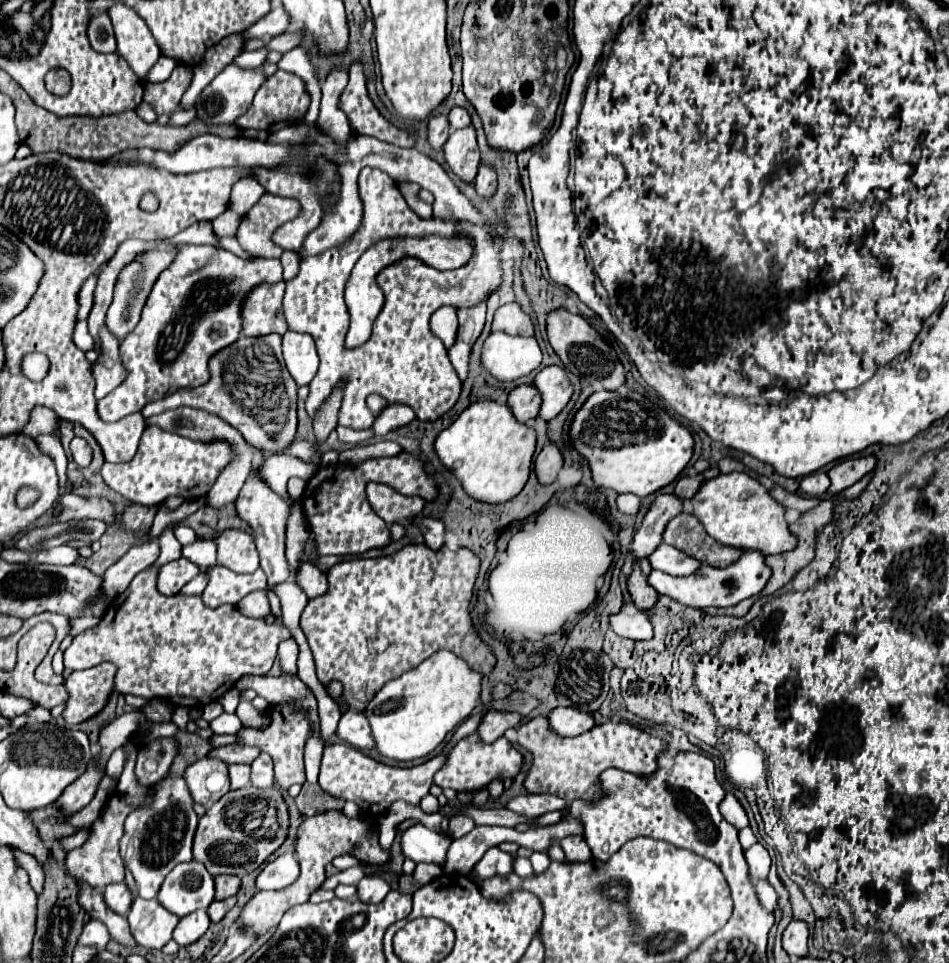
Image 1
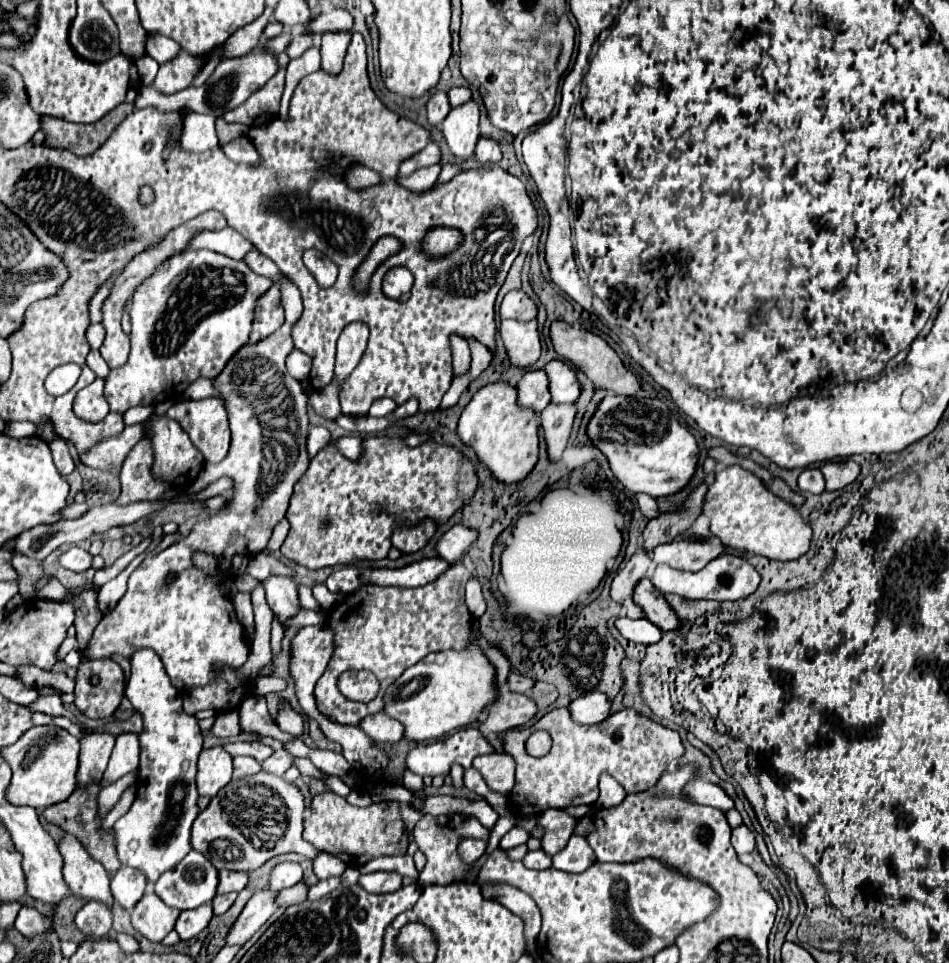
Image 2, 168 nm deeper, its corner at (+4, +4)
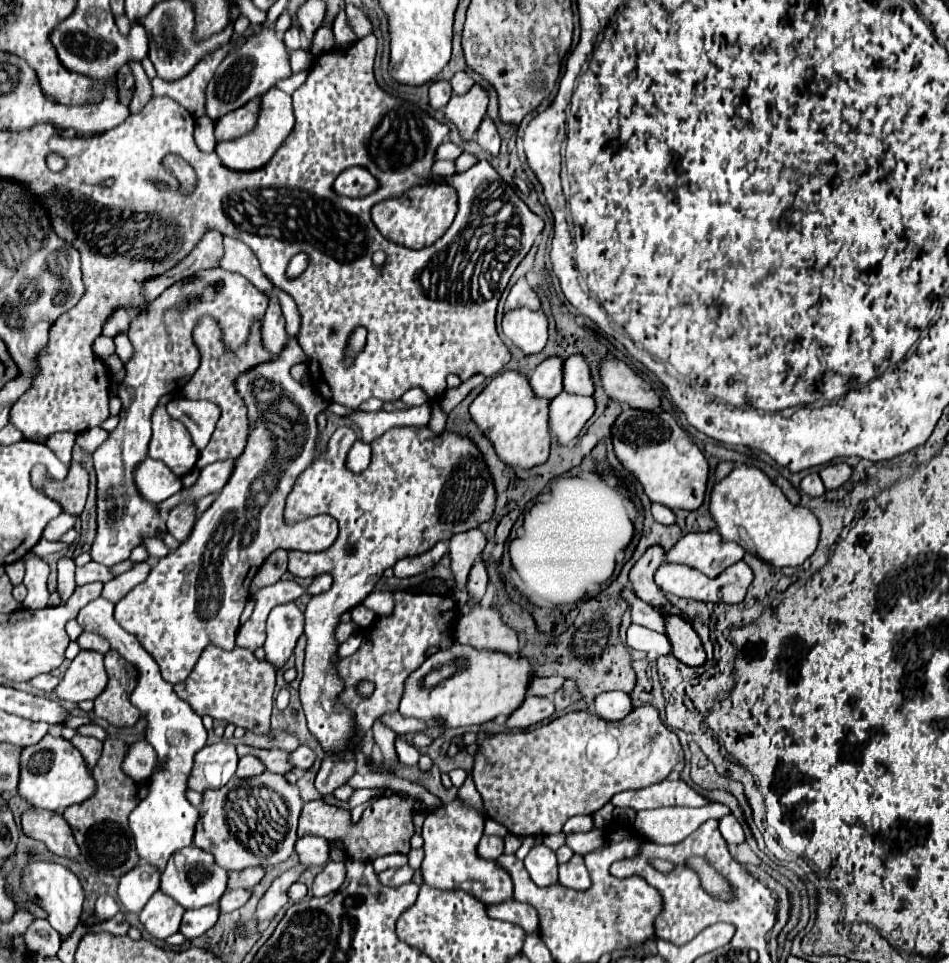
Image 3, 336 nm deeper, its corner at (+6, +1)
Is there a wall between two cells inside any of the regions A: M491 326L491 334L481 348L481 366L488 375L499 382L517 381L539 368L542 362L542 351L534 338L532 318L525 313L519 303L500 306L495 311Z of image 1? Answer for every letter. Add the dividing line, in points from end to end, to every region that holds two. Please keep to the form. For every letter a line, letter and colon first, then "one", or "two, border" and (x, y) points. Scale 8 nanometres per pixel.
A: two, border (492, 333), (494, 331), (504, 331), (506, 333), (533, 337)

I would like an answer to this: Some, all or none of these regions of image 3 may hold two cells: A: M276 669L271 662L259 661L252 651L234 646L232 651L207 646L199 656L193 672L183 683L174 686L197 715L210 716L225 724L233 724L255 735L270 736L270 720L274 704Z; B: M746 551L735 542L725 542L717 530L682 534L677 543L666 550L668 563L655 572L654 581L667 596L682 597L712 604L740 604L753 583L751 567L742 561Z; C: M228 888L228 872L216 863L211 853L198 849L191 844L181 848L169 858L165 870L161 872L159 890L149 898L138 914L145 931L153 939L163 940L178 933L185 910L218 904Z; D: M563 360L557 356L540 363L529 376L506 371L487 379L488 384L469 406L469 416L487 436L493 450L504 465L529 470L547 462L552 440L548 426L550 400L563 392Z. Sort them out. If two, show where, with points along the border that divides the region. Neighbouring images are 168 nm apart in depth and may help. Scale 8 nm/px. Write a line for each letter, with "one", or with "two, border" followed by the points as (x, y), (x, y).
A: one
B: two, border (741, 560), (730, 564), (712, 577), (691, 566), (668, 562)
C: two, border (159, 890), (172, 898), (185, 909)
D: two, border (528, 376), (527, 380), (530, 389), (538, 397), (549, 400)

